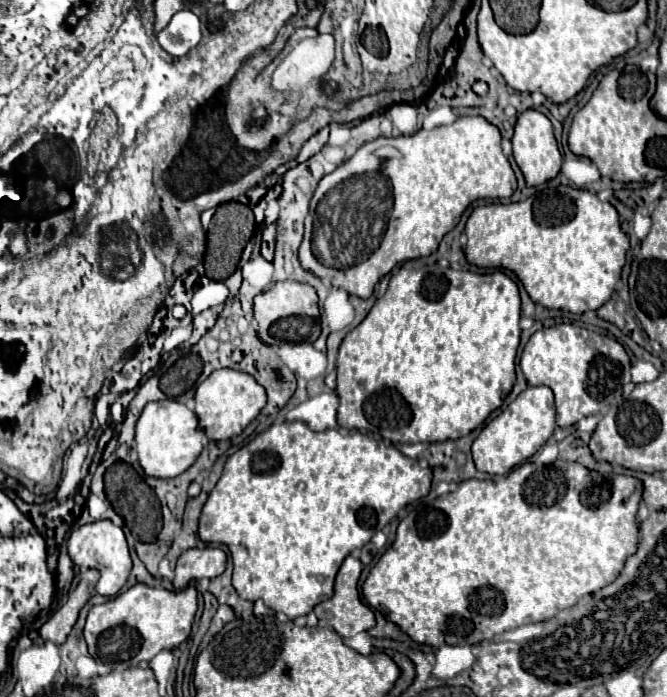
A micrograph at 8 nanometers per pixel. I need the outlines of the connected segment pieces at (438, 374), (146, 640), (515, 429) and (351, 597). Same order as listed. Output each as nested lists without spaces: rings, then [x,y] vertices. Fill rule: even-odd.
[[[439,266],[401,268],[365,320],[339,346],[337,424],[373,432],[393,444],[445,442],[467,436],[497,410],[515,384],[521,300],[517,284],[503,272],[475,274]]]
[[[135,584],[117,598],[93,606],[83,630],[89,654],[111,670],[127,670],[149,662],[161,650],[173,650],[187,640],[197,612],[197,590],[187,586],[179,592],[169,592],[161,586],[149,588]]]
[[[529,386],[521,392],[503,412],[485,424],[477,440],[473,442],[473,462],[477,470],[487,474],[507,474],[517,464],[531,458],[555,430],[555,402],[553,392],[547,386]]]
[[[347,556],[345,562],[341,564],[339,572],[337,572],[333,596],[329,600],[325,600],[325,602],[321,602],[321,604],[315,606],[315,614],[319,618],[319,626],[331,628],[339,636],[343,636],[343,638],[351,638],[351,636],[355,636],[359,632],[365,632],[365,630],[369,630],[369,628],[375,626],[375,614],[365,604],[361,604],[361,600],[359,600],[359,592],[357,592],[359,574],[361,574],[361,562],[359,562],[359,558]]]

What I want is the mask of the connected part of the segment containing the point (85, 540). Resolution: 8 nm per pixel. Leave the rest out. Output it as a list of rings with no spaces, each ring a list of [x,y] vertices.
[[[97,520],[85,526],[79,526],[71,538],[69,538],[69,556],[71,560],[81,566],[81,568],[95,568],[101,572],[101,580],[97,582],[95,590],[101,596],[115,596],[123,584],[129,578],[131,572],[131,556],[129,556],[129,548],[127,548],[127,540],[121,528],[117,528],[113,522],[109,520]]]

